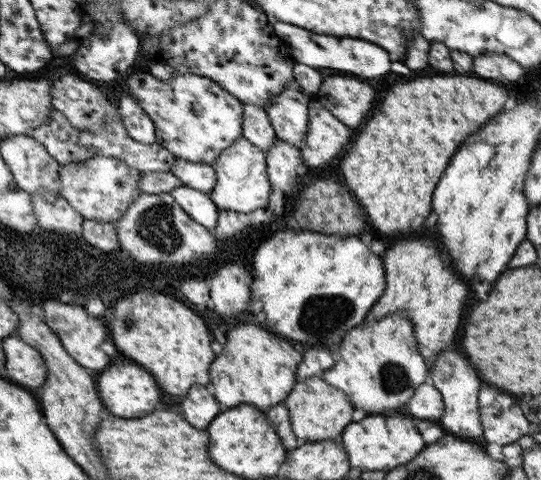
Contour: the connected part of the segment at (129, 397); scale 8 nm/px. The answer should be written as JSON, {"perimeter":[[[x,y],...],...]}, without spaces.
{"perimeter":[[[122,364],[122,366],[110,366],[104,372],[98,374],[96,378],[96,388],[98,388],[98,396],[104,404],[104,408],[120,418],[140,418],[148,412],[154,410],[154,404],[160,398],[158,386],[154,384],[152,376],[148,372],[144,372],[142,368],[134,366],[134,364]]]}

